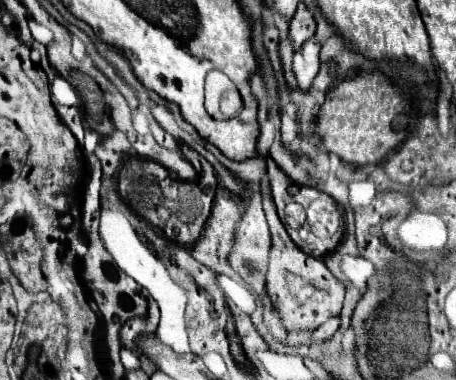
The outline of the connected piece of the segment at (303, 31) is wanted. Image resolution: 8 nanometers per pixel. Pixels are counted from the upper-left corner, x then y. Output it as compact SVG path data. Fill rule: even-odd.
M300 2L292 20L290 20L290 38L294 42L294 48L300 48L308 38L312 38L316 32L316 20L308 12L306 4Z

